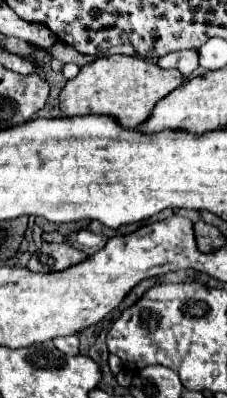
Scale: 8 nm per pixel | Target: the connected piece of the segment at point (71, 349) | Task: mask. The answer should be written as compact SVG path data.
M70 335L70 337L58 337L54 339L54 345L66 353L66 355L78 355L78 337Z

